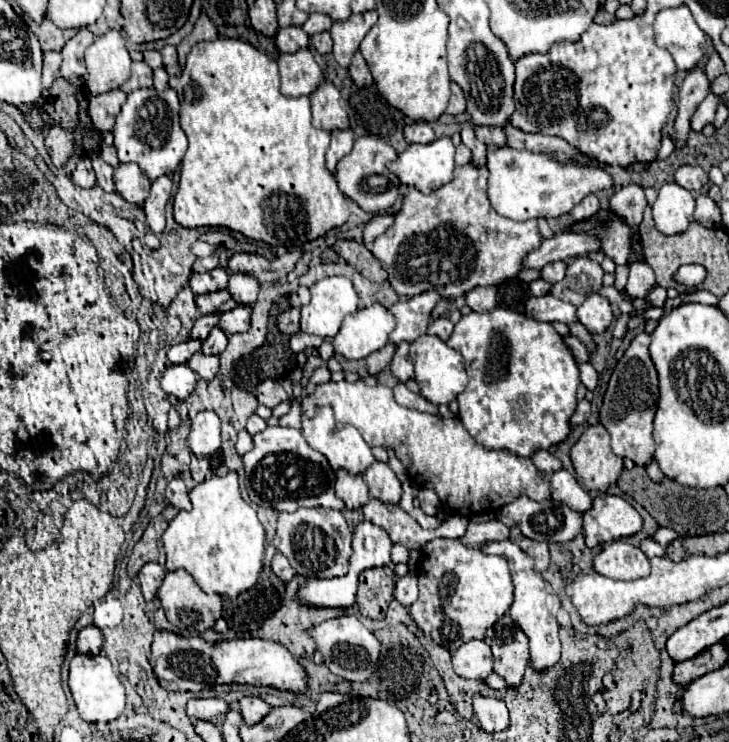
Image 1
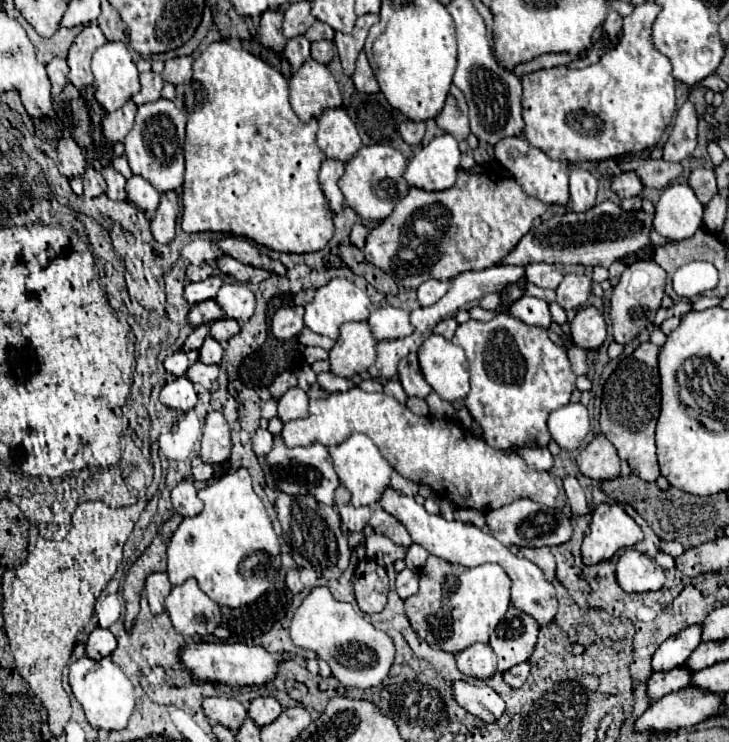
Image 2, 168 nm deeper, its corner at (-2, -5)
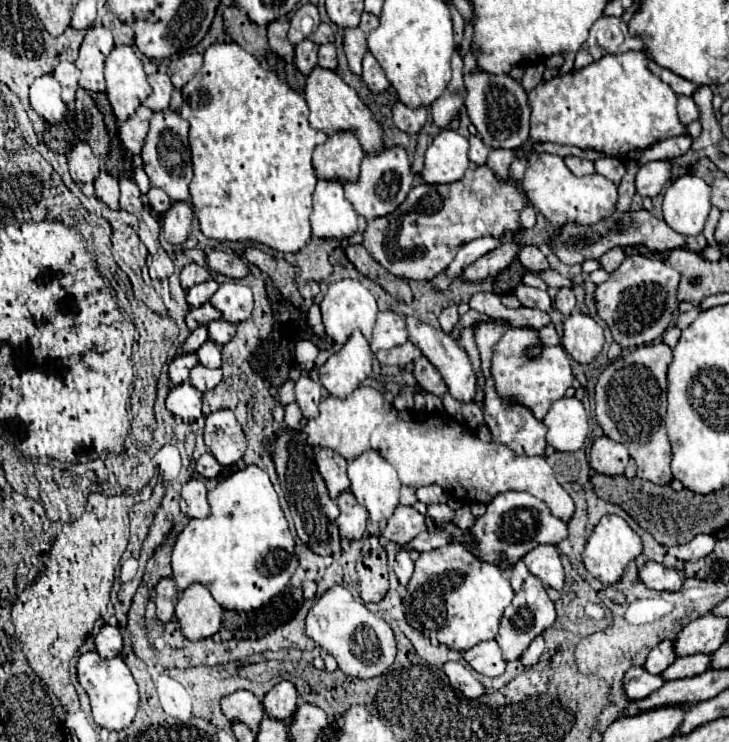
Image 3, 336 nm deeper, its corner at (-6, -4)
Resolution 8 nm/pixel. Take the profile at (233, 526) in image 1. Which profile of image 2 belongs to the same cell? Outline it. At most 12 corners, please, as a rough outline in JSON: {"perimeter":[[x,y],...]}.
{"perimeter":[[248,469],[198,491],[168,579],[236,609],[280,571]]}

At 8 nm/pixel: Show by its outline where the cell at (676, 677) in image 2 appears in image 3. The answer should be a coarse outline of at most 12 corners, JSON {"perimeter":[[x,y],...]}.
{"perimeter":[[632,666],[624,676],[632,700],[646,698],[664,686],[662,676],[644,666]]}

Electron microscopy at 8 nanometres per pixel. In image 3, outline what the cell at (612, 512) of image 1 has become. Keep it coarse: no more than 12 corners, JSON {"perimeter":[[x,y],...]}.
{"perimeter":[[606,514],[582,552],[586,570],[614,584],[642,552],[630,524]]}

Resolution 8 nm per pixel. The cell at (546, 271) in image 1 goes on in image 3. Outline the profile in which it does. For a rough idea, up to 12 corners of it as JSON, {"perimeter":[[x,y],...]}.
{"perimeter":[[524,246],[518,258],[524,268],[540,274],[550,268],[536,246]]}

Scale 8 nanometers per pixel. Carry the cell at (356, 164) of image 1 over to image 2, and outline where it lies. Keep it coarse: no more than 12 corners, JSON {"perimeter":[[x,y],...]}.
{"perimeter":[[364,145],[338,187],[366,221],[386,219],[408,193],[408,159]]}

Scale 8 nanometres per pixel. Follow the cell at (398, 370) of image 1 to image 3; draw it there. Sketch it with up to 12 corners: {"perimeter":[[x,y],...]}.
{"perimeter":[[420,356],[412,370],[422,390],[444,396],[442,376]]}

